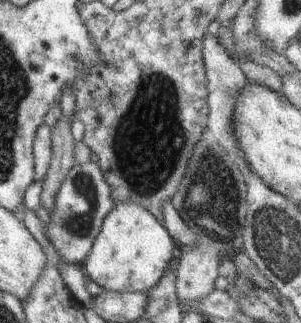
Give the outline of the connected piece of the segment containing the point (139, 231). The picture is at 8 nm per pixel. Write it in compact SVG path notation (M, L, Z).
M130 202L118 203L105 217L82 269L105 291L147 294L168 269L177 246L178 242L147 209Z

